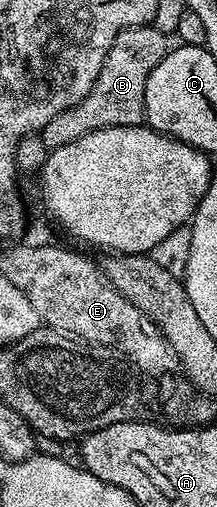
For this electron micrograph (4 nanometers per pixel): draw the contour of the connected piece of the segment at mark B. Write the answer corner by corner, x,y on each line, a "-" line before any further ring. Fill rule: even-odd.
152,24
131,26
117,36
102,64
102,72
98,72
94,88
90,88
88,95
77,106
71,106
66,112
58,112
58,116
44,126
42,137
49,148
70,144
103,126
145,125
146,80
150,80
150,72
154,72
170,49
167,36
156,28

